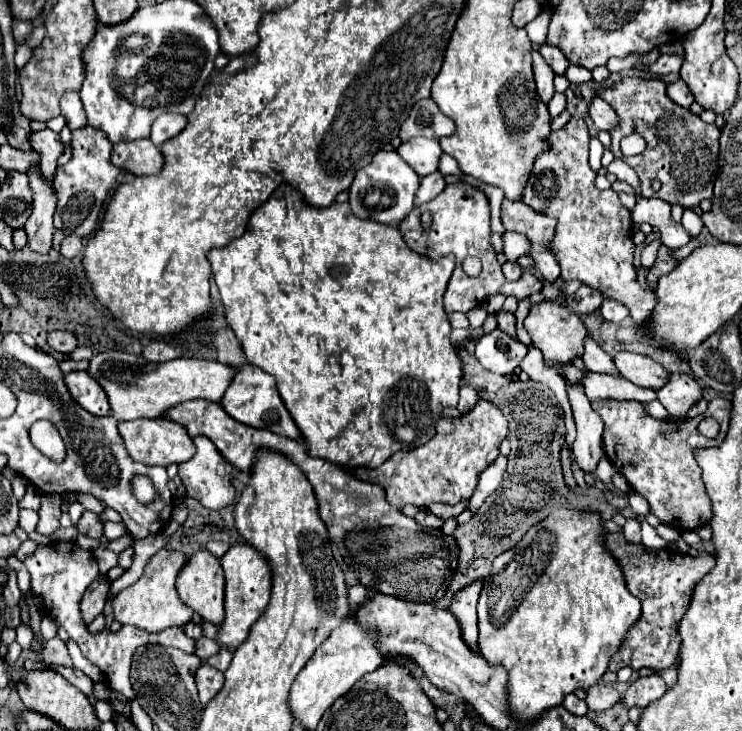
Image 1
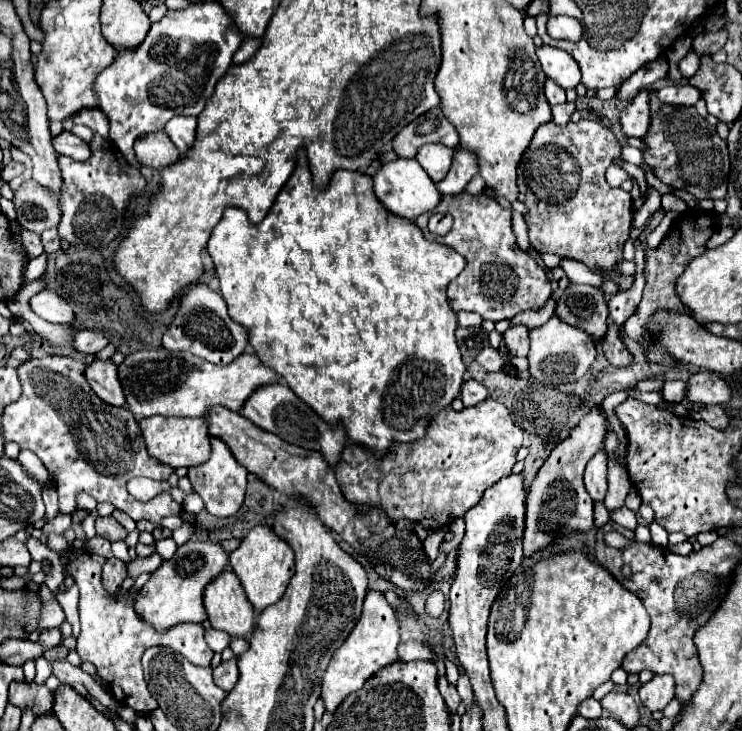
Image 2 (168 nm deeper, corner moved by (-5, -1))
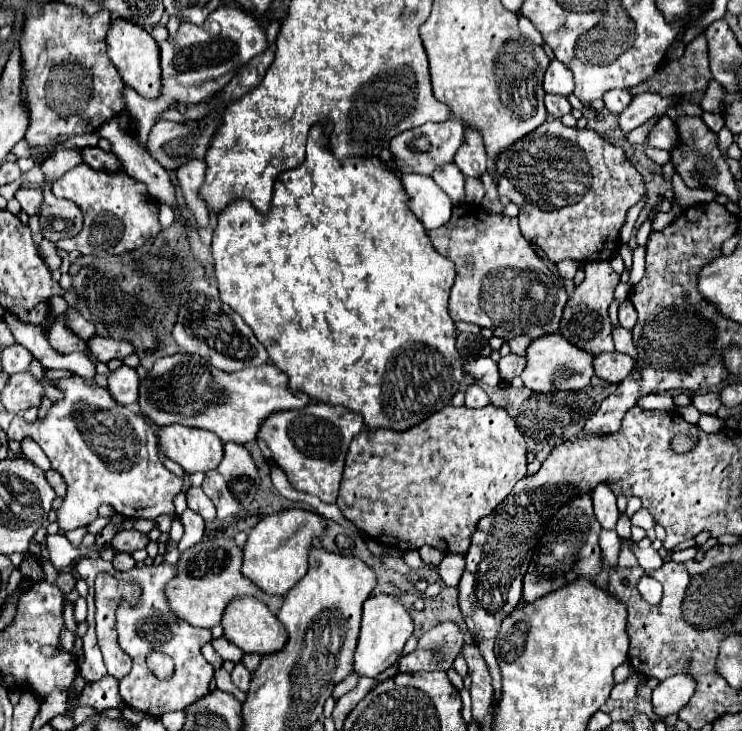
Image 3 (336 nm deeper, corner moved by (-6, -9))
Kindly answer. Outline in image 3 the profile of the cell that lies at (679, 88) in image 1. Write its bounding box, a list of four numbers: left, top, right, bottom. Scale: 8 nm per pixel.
[619,94,679,132]

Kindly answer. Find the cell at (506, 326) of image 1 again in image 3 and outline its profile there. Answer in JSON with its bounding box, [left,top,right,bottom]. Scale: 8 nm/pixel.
[499,352,525,380]

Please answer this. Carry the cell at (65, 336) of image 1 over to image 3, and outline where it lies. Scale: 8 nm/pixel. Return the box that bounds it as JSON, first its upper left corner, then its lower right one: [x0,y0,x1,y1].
[87,336,133,362]

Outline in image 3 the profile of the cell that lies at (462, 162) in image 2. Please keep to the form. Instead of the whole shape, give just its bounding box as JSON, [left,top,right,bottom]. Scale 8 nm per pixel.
[453,126,487,178]

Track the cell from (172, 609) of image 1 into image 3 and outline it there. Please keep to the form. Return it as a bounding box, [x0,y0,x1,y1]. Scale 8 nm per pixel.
[165,538,261,628]

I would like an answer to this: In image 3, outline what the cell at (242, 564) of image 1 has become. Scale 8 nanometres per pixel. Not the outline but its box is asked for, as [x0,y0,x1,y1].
[241,508,323,596]

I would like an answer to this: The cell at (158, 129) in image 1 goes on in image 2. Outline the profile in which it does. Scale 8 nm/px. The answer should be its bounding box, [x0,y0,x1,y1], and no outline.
[166,116,196,156]

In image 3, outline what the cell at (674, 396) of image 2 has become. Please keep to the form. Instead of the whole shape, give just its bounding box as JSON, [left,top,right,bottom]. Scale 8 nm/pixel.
[691,391,721,414]

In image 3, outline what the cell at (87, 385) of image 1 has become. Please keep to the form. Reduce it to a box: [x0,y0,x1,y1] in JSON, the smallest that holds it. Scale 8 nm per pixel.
[107,366,139,406]

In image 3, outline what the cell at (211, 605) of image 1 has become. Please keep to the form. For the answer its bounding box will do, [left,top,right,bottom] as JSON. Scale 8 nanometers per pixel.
[221,596,287,656]

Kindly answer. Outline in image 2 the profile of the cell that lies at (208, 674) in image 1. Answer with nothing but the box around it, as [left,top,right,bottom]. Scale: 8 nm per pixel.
[214,658,238,692]

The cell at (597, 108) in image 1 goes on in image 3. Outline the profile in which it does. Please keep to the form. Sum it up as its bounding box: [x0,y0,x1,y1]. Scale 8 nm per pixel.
[647,116,677,150]

